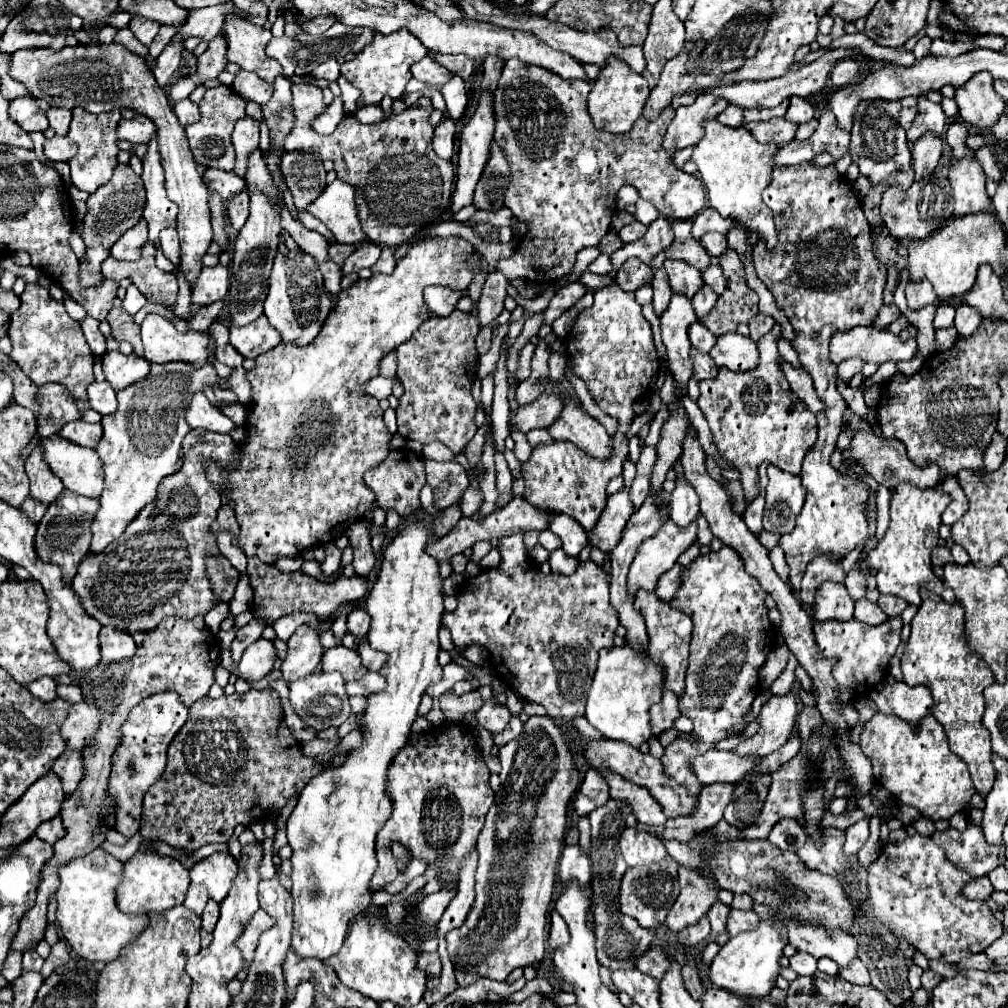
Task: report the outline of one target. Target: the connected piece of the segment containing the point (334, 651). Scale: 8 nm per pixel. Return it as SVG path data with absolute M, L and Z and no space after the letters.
M336 646L324 652L322 656L322 670L326 666L326 672L340 672L344 680L358 680L368 670L362 666L362 660L356 650Z

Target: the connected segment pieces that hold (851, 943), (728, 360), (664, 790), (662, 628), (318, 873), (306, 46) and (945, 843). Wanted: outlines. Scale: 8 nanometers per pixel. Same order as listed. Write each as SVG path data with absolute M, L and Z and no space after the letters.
M782 920L782 926L786 928L786 942L796 950L808 952L814 958L828 956L838 966L848 966L856 960L856 940L842 930L828 930L800 920Z
M740 334L720 336L718 344L710 350L710 356L718 368L728 368L732 372L748 372L758 366L756 342Z
M590 740L586 744L586 758L592 766L600 766L600 764L608 764L610 770L618 772L620 776L624 776L626 780L638 784L638 786L644 786L662 806L664 814L668 818L678 818L678 816L692 816L698 802L694 800L694 796L690 796L690 792L686 792L686 788L682 784L678 784L674 778L666 776L664 768L662 768L662 762L656 760L654 756L650 754L642 754L638 748L630 748L628 744L622 744L622 742L612 742L612 740L604 740L604 742L596 742L596 740Z
M640 590L636 594L634 608L642 614L642 618L646 622L650 658L658 664L664 664L664 678L666 678L664 686L680 698L684 692L684 674L686 674L686 666L688 666L688 644L690 644L690 632L692 632L690 616L674 610L668 602L662 602L652 592L644 592L644 590Z
M406 520L402 530L388 544L382 568L376 584L372 586L366 598L366 612L370 614L370 632L368 642L374 650L388 654L386 664L380 674L386 678L388 686L380 692L366 696L368 704L364 708L362 718L358 720L358 728L362 732L362 744L346 752L346 760L338 766L330 766L316 774L300 794L300 800L294 812L288 818L288 844L292 846L292 898L294 898L294 932L292 932L292 948L300 956L314 956L320 960L336 954L348 934L350 920L362 914L370 904L370 880L378 866L376 860L376 834L382 824L388 820L392 812L392 798L386 796L386 780L388 766L396 758L396 754L406 746L410 728L416 720L416 712L420 706L420 698L430 684L440 682L442 666L436 656L440 650L438 628L444 614L444 596L440 594L442 578L438 574L438 562L424 552L426 542L430 538L428 522L424 520Z
M332 24L324 34L312 36L312 34L298 34L298 36L282 36L282 38L272 38L266 46L266 56L274 58L282 64L286 76L300 76L306 72L312 72L318 64L330 60L330 58L344 58L350 50L354 54L358 54L364 46L368 46L368 42L372 42L374 30L370 28L346 28L344 24Z
M968 824L964 832L958 832L954 828L948 828L944 832L932 834L934 844L938 844L946 858L972 878L986 876L996 866L1002 866L1006 862L1004 856L1004 844L990 846L982 840L982 828Z

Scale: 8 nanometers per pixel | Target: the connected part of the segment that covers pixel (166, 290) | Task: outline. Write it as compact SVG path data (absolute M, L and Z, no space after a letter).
M146 242L142 246L142 256L136 262L120 262L112 256L102 264L104 278L110 280L122 280L130 278L132 284L148 298L156 300L158 304L172 306L178 296L178 280L174 272L162 272L154 264L156 248L154 244Z

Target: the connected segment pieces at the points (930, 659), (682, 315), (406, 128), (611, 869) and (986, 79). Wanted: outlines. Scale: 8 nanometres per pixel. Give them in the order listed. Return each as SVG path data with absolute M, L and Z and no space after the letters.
M922 590L922 604L912 620L912 634L902 656L904 682L910 686L926 686L932 692L932 716L944 726L950 748L970 768L976 792L986 798L992 790L996 772L992 766L990 732L982 726L984 688L994 684L994 674L982 662L982 656L968 646L964 608L960 604L946 604L940 596Z
M674 294L668 310L660 316L662 340L668 352L668 372L680 394L686 394L688 380L692 376L690 364L690 340L688 328L696 322L692 302L686 296Z
M292 84L292 112L294 124L284 138L286 150L316 152L322 160L332 160L340 180L348 182L356 190L356 208L360 226L368 240L374 244L396 248L410 242L432 222L446 216L452 194L454 168L452 162L444 162L432 148L434 128L428 124L432 106L428 100L418 100L426 106L412 106L402 114L392 114L390 120L376 124L360 124L348 114L334 134L320 136L312 130L310 122L324 112L322 90L314 84Z
M608 800L608 804L604 804L602 808L596 808L588 816L592 824L592 846L590 846L588 858L592 862L592 890L596 894L596 902L594 902L596 950L598 950L598 962L612 970L634 968L636 958L642 956L654 942L654 932L640 928L634 918L618 916L618 884L622 874L628 870L620 854L618 840L622 830L626 828L628 814L630 814L630 806L624 806L622 802L616 802L616 800Z
M988 72L974 74L962 88L956 90L954 100L958 104L960 118L982 132L988 132L1006 108L1006 100L994 92L992 76Z

